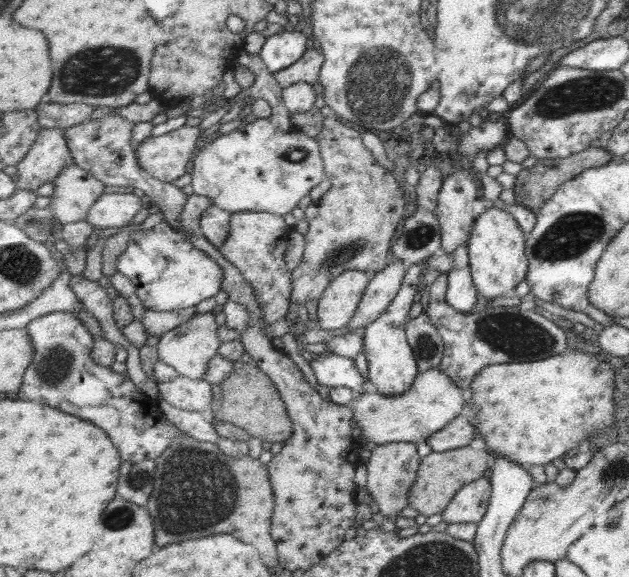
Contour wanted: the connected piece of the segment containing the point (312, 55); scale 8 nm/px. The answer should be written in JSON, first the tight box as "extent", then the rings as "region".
{"extent":[272,49,323,89],"region":[[[307,49],[297,62],[272,73],[278,86],[282,89],[291,87],[299,81],[307,81],[308,84],[318,81],[321,66],[323,66],[323,53],[316,49]]]}

